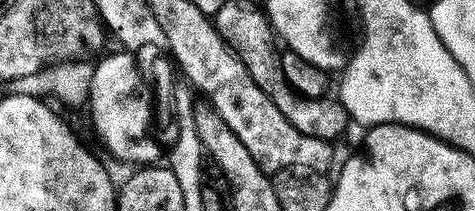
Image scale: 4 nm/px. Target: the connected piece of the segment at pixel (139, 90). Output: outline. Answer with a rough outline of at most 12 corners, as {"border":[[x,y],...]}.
{"border":[[130,51],[91,73],[89,109],[99,140],[131,166],[161,152],[139,137],[149,104]]}

